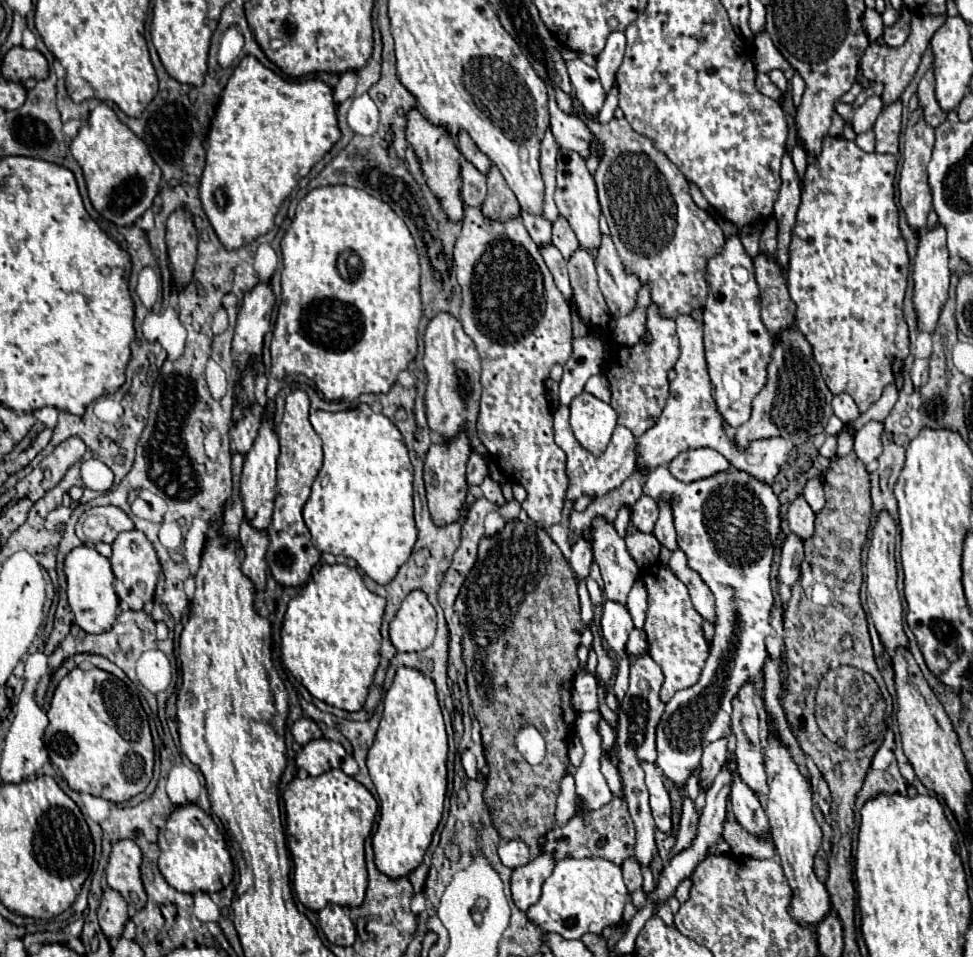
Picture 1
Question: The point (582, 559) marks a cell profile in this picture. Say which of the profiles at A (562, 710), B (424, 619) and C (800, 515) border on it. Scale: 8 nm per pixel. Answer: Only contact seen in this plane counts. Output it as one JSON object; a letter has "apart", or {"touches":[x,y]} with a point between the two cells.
{"A":{"touches":[572,572]},"B":"apart","C":"apart"}

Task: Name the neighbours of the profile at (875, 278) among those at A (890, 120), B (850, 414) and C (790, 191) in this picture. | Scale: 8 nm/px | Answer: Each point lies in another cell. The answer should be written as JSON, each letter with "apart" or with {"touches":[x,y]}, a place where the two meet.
{"A":{"touches":[886,152]},"B":{"touches":[851,397]},"C":{"touches":[793,225]}}

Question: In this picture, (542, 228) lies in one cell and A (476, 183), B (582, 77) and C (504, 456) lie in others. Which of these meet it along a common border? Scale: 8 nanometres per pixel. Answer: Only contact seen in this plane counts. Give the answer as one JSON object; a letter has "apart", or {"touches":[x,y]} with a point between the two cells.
{"A":"apart","B":"apart","C":{"touches":[527,232]}}

